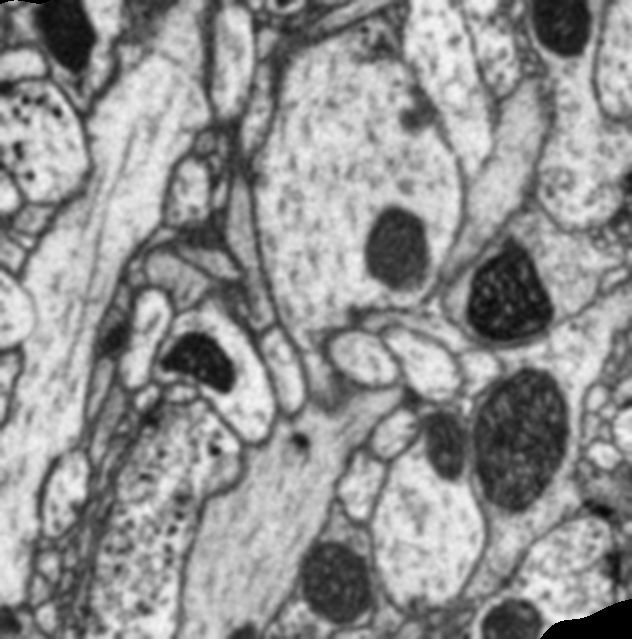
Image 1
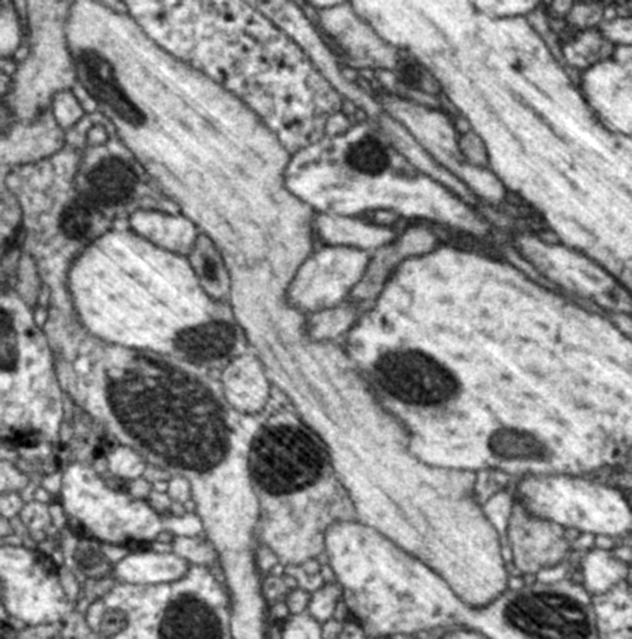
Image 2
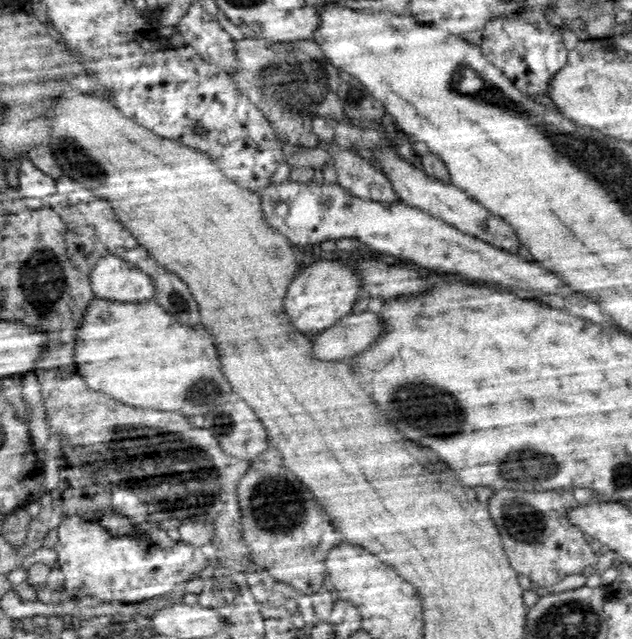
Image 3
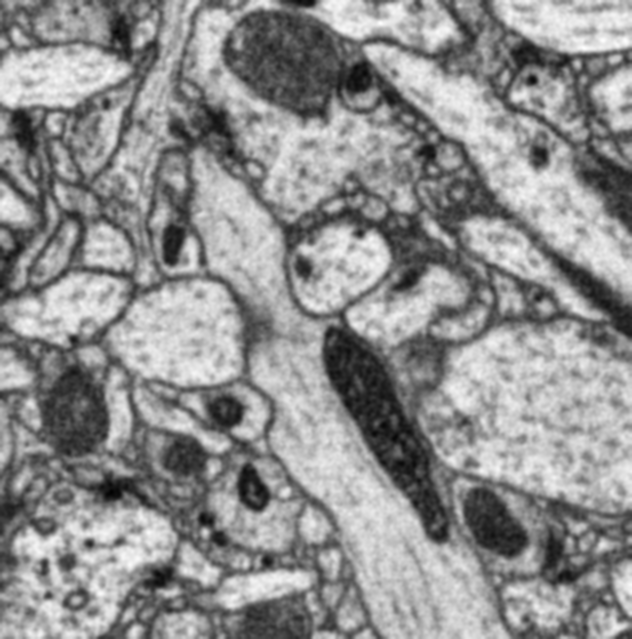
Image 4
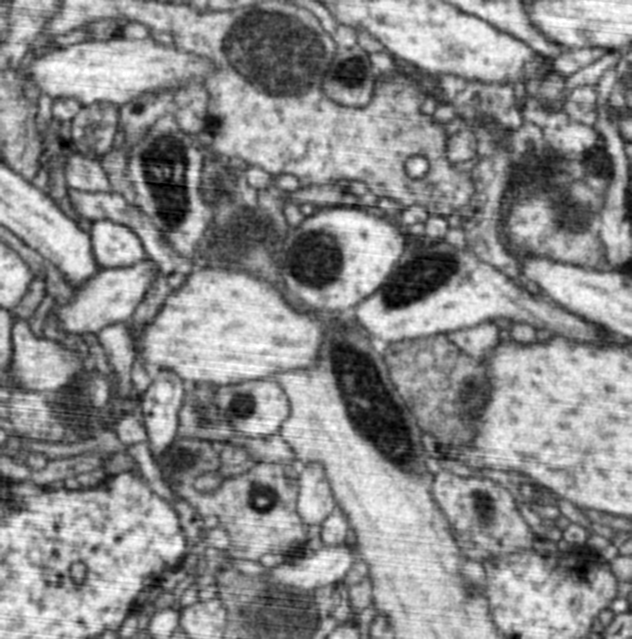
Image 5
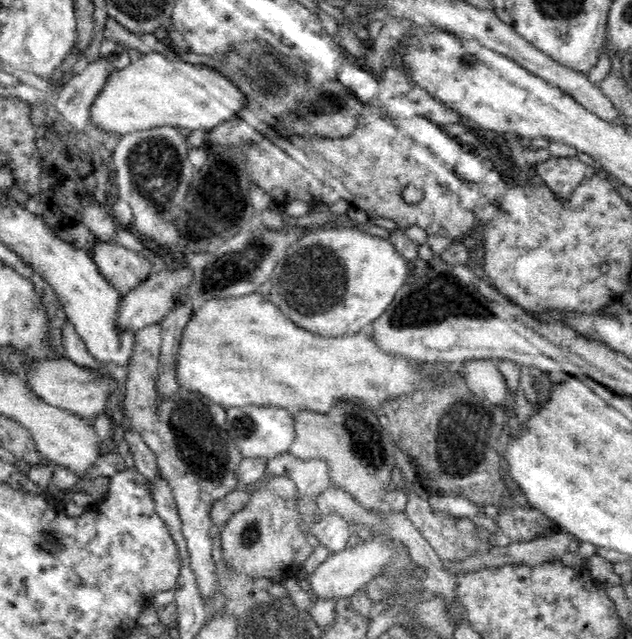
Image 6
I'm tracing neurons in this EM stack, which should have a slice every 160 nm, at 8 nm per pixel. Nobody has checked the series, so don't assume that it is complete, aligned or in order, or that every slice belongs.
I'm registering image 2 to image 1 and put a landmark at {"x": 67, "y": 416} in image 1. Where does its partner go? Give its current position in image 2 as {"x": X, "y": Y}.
{"x": 364, "y": 6}

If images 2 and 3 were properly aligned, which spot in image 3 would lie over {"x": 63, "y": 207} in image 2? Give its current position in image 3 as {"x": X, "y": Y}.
{"x": 29, "y": 277}

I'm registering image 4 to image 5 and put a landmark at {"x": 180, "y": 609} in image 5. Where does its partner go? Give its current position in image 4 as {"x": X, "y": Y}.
{"x": 180, "y": 609}

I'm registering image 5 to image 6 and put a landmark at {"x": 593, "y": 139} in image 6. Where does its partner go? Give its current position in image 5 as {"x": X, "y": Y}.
{"x": 597, "y": 106}

